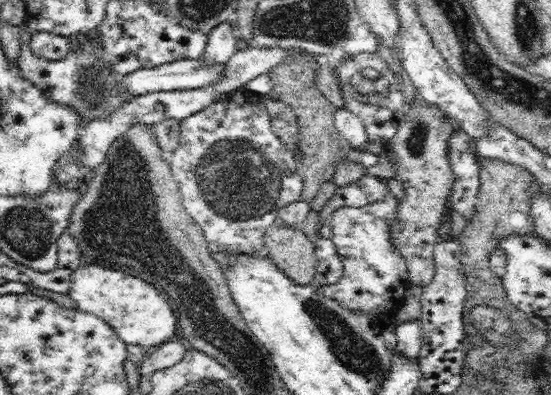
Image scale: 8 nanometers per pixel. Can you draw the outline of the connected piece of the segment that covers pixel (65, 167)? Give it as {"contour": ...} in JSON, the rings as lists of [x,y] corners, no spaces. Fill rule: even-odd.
{"contour":[[[74,140],[70,149],[54,165],[55,183],[60,188],[79,190],[86,193],[88,184],[93,181],[94,172],[79,161],[79,140]]]}

